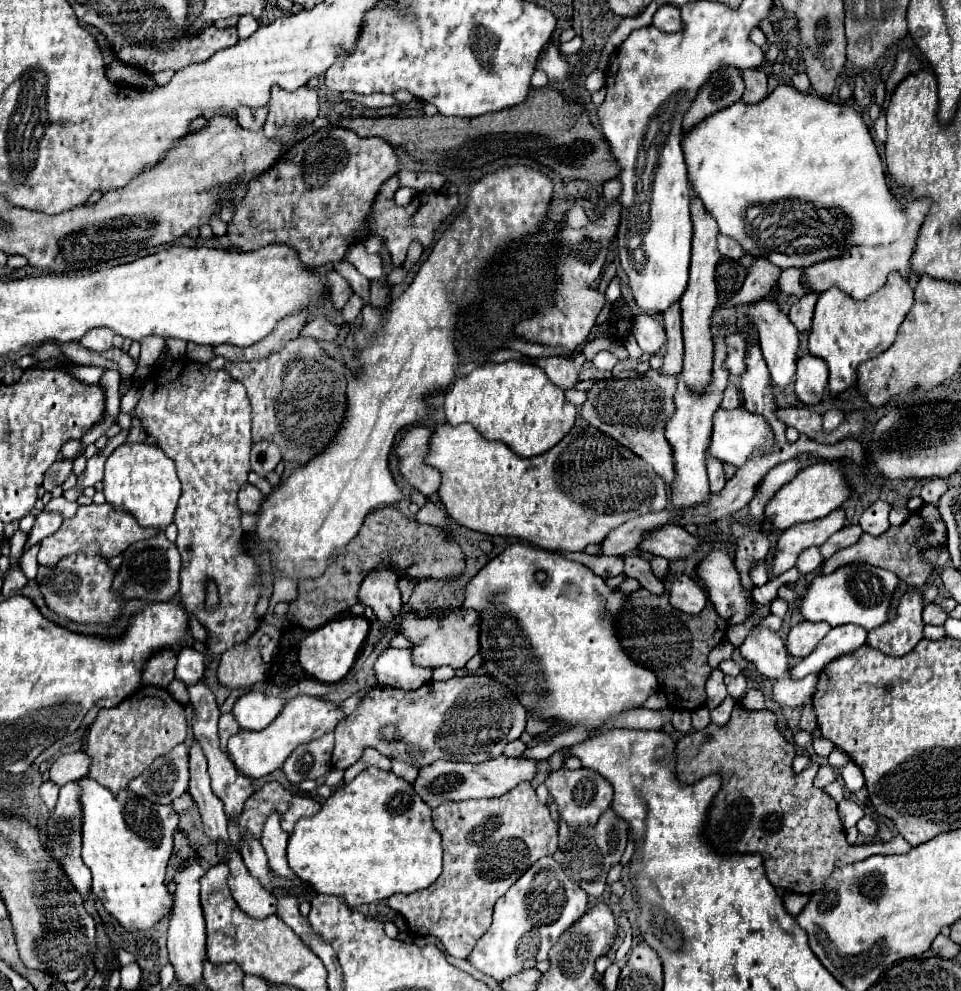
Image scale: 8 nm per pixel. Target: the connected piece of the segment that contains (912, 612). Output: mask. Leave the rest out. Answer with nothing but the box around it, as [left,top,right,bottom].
[869,590,923,656]

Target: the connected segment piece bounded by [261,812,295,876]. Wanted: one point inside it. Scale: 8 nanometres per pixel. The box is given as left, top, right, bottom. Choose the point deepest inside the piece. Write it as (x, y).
(274, 840)

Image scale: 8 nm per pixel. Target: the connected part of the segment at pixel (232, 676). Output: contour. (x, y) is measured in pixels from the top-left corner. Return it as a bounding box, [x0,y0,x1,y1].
[219,644,267,690]

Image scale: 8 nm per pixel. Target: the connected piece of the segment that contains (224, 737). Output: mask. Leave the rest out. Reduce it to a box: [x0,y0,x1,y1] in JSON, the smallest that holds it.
[219,712,241,750]

